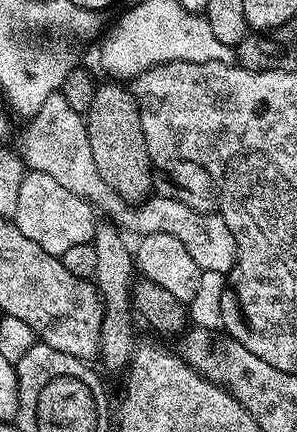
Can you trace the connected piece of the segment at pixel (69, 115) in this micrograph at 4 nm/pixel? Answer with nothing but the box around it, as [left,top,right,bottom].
[20,92,236,276]

